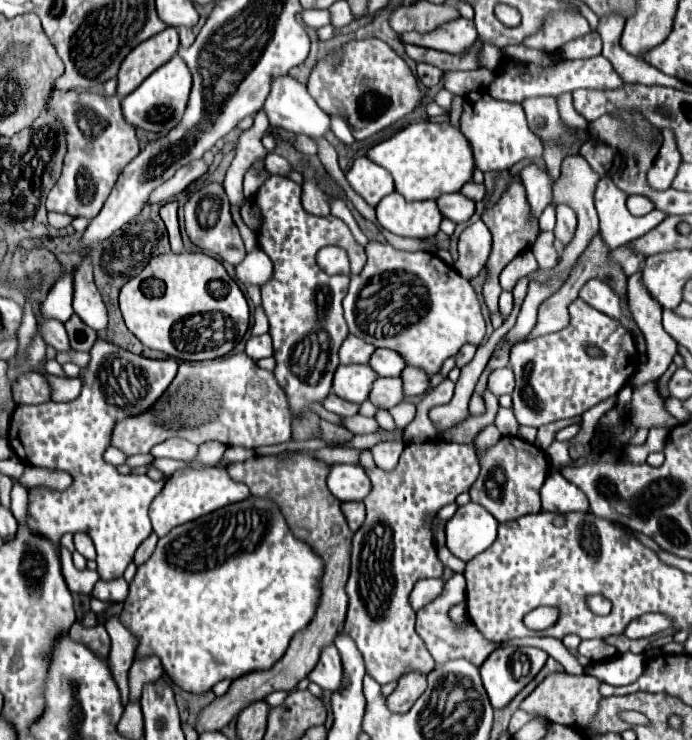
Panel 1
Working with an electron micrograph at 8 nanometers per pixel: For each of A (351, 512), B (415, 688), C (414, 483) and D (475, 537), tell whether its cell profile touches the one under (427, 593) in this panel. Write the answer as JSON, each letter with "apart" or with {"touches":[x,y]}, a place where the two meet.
{"A":"apart","B":"apart","C":{"touches":[413,588]},"D":"apart"}

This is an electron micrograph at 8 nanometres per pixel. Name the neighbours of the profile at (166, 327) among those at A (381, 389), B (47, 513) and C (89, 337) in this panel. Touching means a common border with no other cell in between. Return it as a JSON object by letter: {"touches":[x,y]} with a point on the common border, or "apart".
{"A":"apart","B":{"touches":[173,357]},"C":"apart"}

